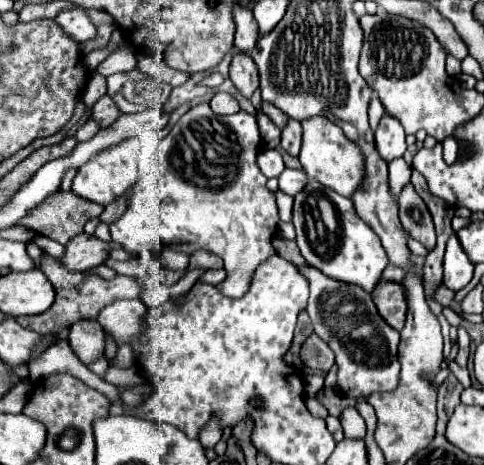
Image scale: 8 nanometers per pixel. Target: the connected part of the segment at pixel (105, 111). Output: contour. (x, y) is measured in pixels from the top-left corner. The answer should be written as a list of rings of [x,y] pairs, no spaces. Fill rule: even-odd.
[[[103,95],[95,105],[93,105],[93,113],[91,119],[95,119],[99,123],[99,129],[109,127],[115,119],[119,117],[119,109],[113,103],[113,99],[109,95]]]

